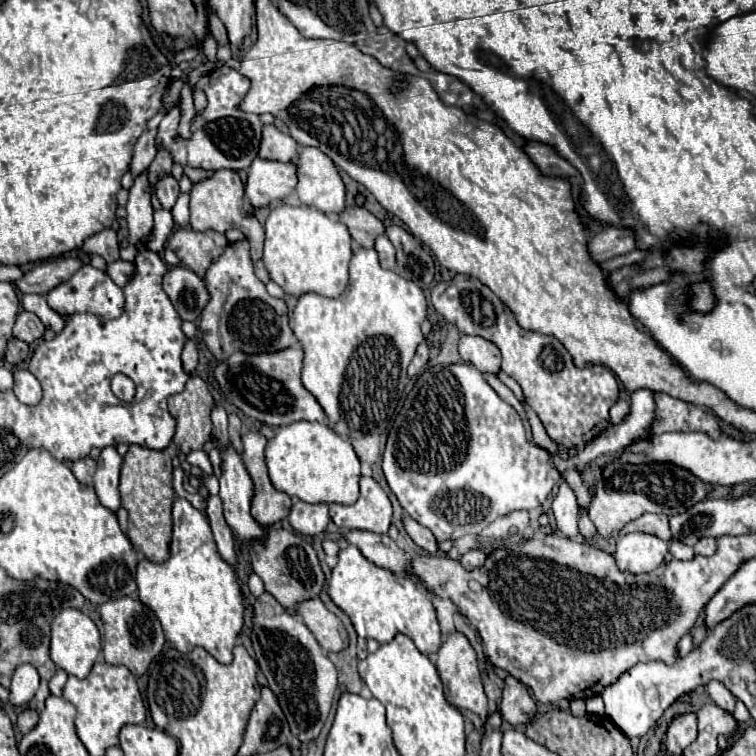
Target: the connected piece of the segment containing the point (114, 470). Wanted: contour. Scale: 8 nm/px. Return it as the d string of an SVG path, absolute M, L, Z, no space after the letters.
M107 446L101 450L101 456L97 460L97 472L93 476L93 484L97 490L99 502L113 512L121 506L121 502L119 502L121 464L123 464L123 456L113 446Z

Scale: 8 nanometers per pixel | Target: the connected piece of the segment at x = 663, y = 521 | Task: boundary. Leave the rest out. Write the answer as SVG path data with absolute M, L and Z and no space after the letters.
M643 514L639 520L635 522L629 522L619 536L627 534L627 532L651 532L655 536L659 536L661 540L665 542L671 542L673 540L673 534L669 530L669 516L665 514Z

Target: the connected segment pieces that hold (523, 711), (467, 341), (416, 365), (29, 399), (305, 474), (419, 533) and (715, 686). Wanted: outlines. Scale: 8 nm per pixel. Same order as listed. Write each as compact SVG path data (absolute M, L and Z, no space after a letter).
M509 676L503 686L503 700L501 700L501 716L511 724L511 726L523 726L533 720L537 714L537 706L527 692L527 688Z
M461 336L459 354L465 362L473 364L477 370L487 374L497 374L501 370L501 352L493 342L479 336Z
M421 342L421 344L417 346L415 358L413 358L411 364L409 364L409 376L417 376L417 374L423 370L423 366L427 364L427 360L429 360L429 344L427 344L427 342Z
M23 366L13 368L13 376L15 376L15 388L13 388L13 392L15 392L15 396L23 404L35 406L37 402L41 402L41 394L43 394L41 384L37 382L37 378L27 368L23 368Z
M293 422L277 430L265 448L269 478L279 492L297 496L309 504L357 502L361 466L349 440L321 422Z
M409 516L403 518L403 526L405 526L407 534L415 540L415 544L419 544L423 550L427 550L429 554L437 554L439 552L439 542L437 542L437 538L433 538L433 532L429 528L417 524Z
M713 680L713 682L709 682L707 684L707 690L709 690L709 694L711 694L711 698L723 708L723 710L727 710L727 712L733 712L733 706L735 706L735 698L733 698L733 694L725 688L725 686L721 686L721 682L717 682L717 680Z

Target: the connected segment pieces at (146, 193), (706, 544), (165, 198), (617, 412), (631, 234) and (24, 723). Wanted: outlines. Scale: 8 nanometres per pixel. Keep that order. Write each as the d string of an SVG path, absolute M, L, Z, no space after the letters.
M149 172L139 174L129 190L127 202L127 226L131 242L137 242L153 228L153 208L151 208L151 182Z
M705 536L695 544L695 554L703 554L703 556L711 556L715 552L715 538Z
M165 174L155 182L155 196L165 210L171 210L179 196L179 180L173 174Z
M618 399L609 411L610 420L613 424L618 424L628 415L630 411L630 404L627 401Z
M609 226L593 234L589 240L589 252L597 262L605 262L609 258L627 254L633 250L635 250L635 230L629 230L629 228Z
M31 708L21 710L19 716L17 716L17 728L19 728L21 734L27 734L31 728L37 726L37 722L39 722L39 714L35 710L31 710Z

